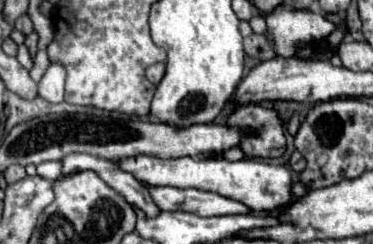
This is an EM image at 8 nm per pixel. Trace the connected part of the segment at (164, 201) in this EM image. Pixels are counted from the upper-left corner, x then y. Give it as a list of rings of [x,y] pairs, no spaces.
[[[143,183],[151,191],[153,203],[161,211],[189,211],[201,217],[213,217],[213,215],[235,215],[235,213],[247,213],[249,209],[239,203],[231,201],[227,197],[221,197],[211,191],[201,189],[177,189],[177,187],[153,187],[149,183]]]

